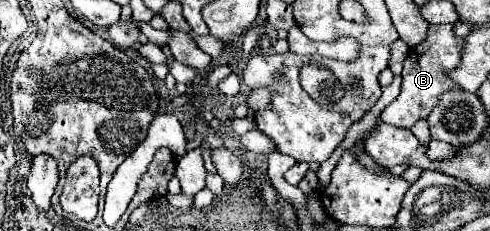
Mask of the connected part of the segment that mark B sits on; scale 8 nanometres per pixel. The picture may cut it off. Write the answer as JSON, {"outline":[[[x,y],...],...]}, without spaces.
{"outline":[[[432,24],[428,30],[428,38],[422,44],[414,46],[406,56],[400,96],[390,106],[384,108],[384,112],[380,114],[380,120],[398,128],[412,128],[420,118],[428,118],[432,108],[440,102],[440,96],[448,90],[458,88],[456,82],[448,76],[448,70],[454,70],[460,66],[464,42],[466,38],[456,36],[452,24]]]}

